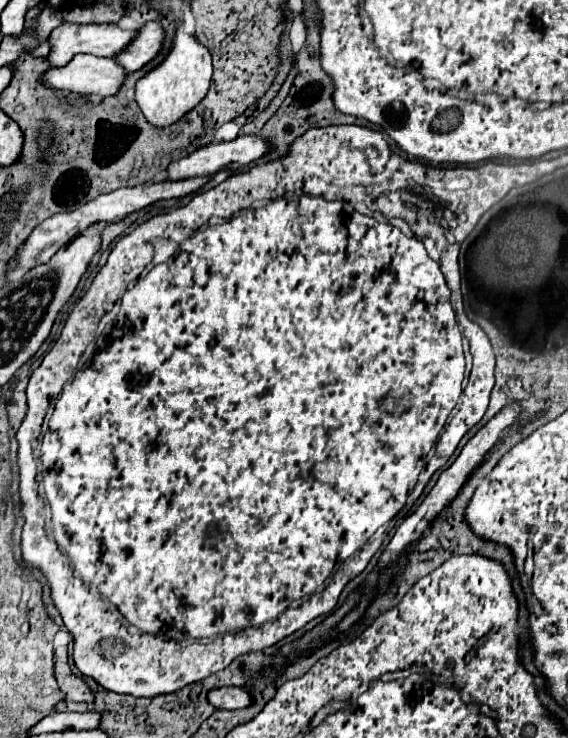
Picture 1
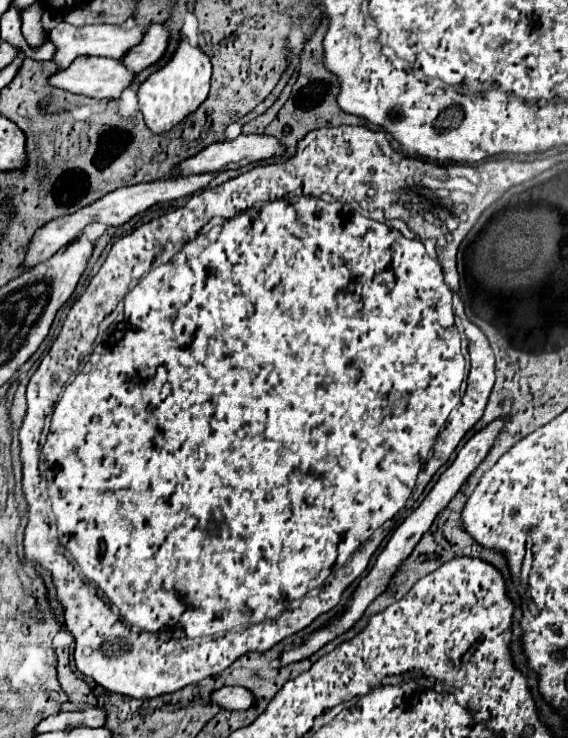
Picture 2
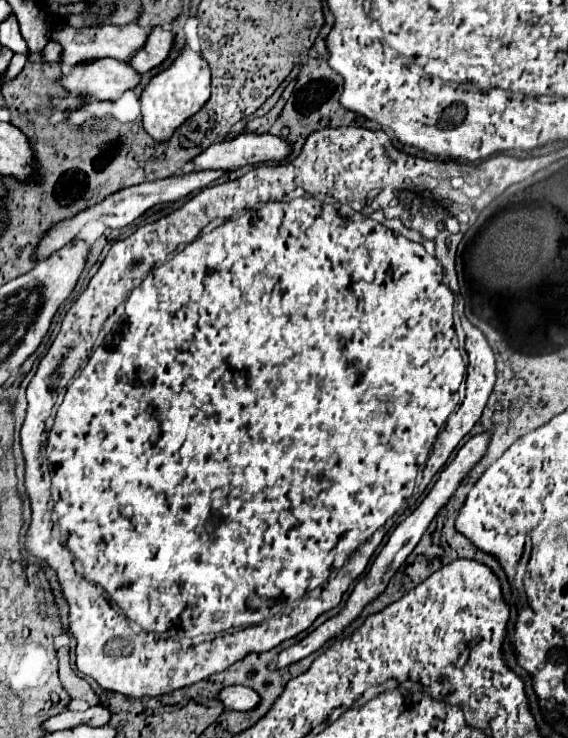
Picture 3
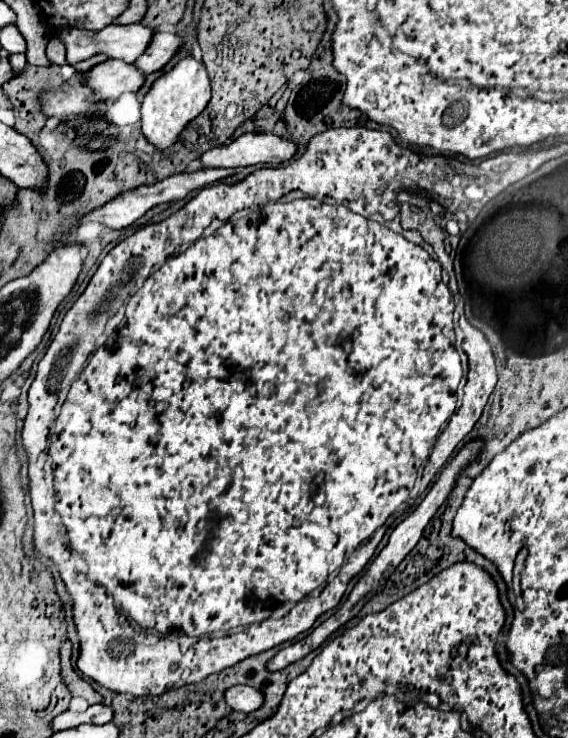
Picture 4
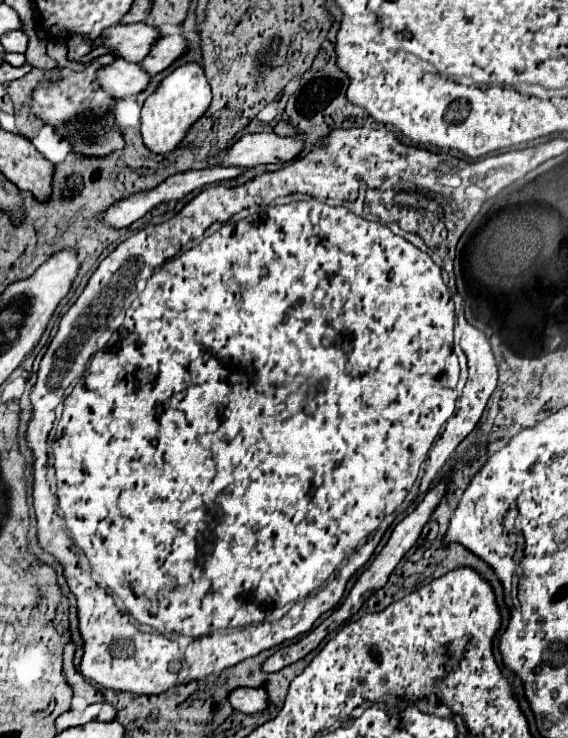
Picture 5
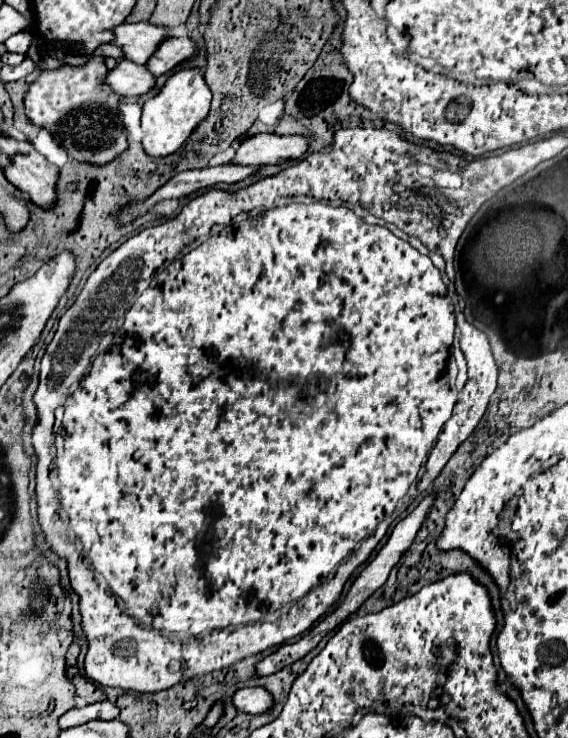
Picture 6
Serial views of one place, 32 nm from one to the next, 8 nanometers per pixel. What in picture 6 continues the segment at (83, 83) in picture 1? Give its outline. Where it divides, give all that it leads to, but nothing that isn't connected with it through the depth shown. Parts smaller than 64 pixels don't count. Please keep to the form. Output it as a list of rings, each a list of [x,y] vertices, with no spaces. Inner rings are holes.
[[[122,60],[112,72],[108,72],[106,84],[122,96],[142,96],[154,88],[156,78],[152,72],[148,72],[146,66]]]

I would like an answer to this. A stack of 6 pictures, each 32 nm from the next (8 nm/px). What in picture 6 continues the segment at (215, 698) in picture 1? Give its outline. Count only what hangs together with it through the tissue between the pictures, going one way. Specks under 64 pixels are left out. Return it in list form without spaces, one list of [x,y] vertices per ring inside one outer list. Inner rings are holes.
[[[240,688],[232,700],[240,712],[248,714],[262,714],[272,708],[272,694],[264,688]]]

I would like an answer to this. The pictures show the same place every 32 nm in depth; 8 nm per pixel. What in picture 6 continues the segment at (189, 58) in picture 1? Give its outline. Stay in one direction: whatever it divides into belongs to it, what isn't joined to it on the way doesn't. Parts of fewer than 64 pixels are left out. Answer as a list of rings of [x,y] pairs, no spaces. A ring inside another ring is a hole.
[[[196,68],[180,70],[172,74],[166,86],[162,88],[162,92],[144,104],[144,112],[142,112],[144,152],[154,158],[162,158],[162,156],[170,156],[172,152],[178,152],[180,146],[188,140],[188,136],[208,116],[210,98],[212,94],[204,82],[204,76]]]

